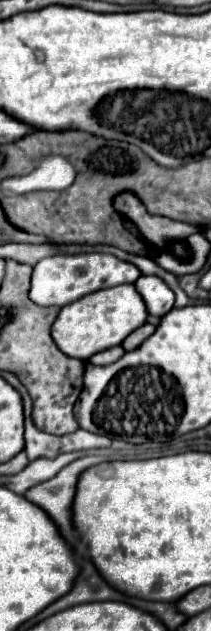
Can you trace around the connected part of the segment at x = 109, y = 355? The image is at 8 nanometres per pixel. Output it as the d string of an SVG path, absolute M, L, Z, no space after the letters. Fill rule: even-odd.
M114 346L114 348L110 348L110 350L104 350L104 352L100 352L100 354L94 354L88 362L94 364L94 366L108 366L108 364L114 364L118 358L122 358L124 352L126 352L126 350L124 350L122 346Z

